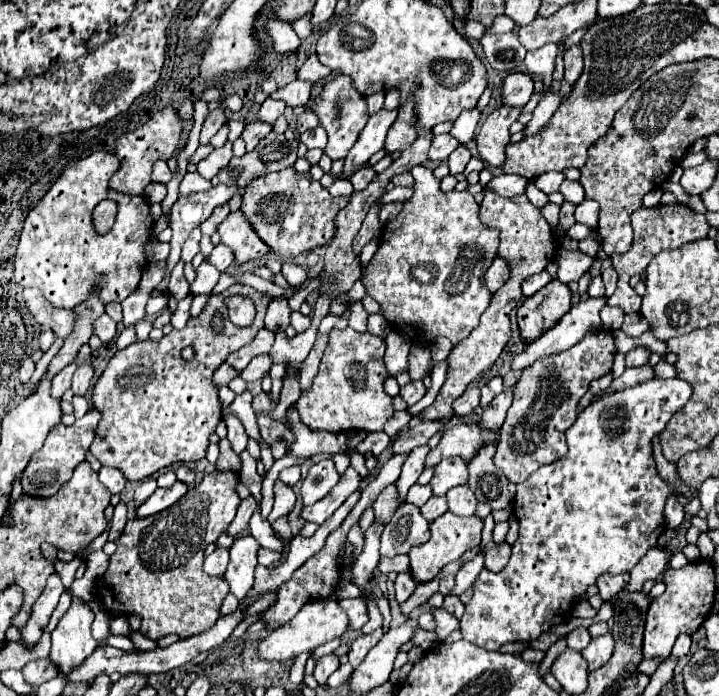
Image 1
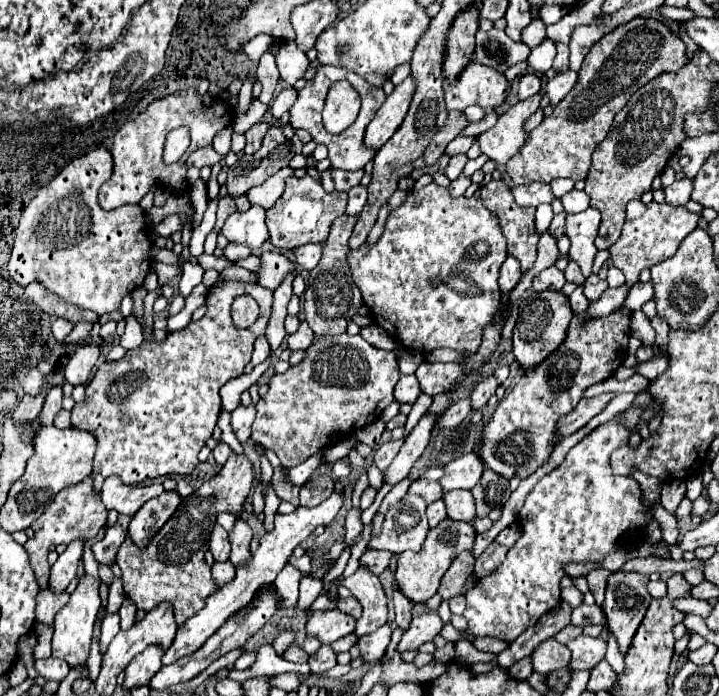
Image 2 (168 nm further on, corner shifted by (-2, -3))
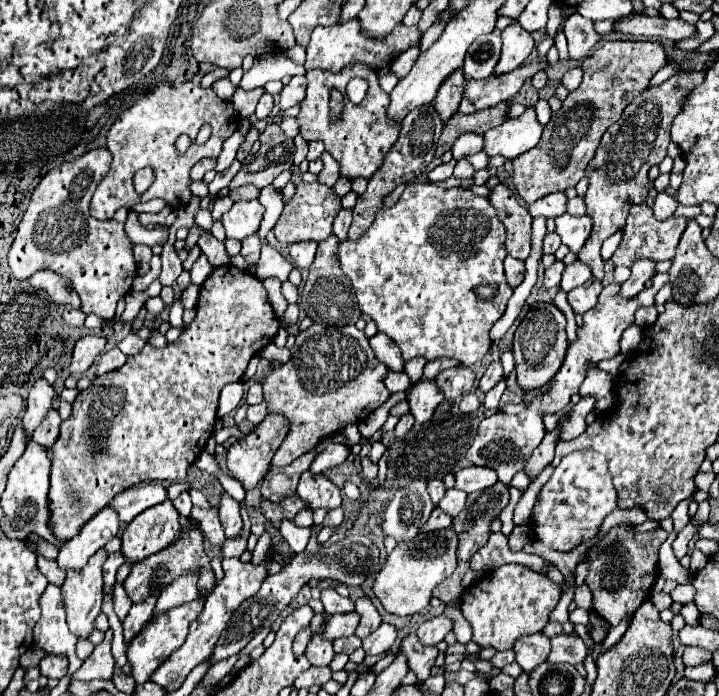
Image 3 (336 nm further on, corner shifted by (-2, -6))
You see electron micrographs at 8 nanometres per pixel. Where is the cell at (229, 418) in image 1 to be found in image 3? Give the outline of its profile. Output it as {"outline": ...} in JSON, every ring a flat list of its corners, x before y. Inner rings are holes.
{"outline":[[261,402,261,404,257,404,257,406,249,406,245,418,247,418,253,426,257,426,257,424,263,422,265,416,267,416,267,408,265,408,265,402]]}

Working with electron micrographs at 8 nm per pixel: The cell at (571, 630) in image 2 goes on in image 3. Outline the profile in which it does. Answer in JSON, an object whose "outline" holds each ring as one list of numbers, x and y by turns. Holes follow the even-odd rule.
{"outline":[[549,622,545,628,543,628,543,634,553,638,553,636,559,636,559,634,571,634,573,632,573,624,571,622,565,622,565,624,559,624,559,622]]}

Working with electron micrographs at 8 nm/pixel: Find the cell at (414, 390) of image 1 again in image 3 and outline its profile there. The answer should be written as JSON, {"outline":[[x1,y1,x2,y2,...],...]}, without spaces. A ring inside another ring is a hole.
{"outline":[[389,370,387,378,385,378,385,386,389,392,403,392,403,390,409,390,411,380,405,372,391,372]]}

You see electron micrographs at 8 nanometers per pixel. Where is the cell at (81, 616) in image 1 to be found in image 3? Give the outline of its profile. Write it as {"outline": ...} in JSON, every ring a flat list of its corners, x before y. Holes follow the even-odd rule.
{"outline":[[97,550,81,572,67,572,65,584,61,586,63,610,67,614,67,626,79,640,85,640,93,622,101,612,103,598,103,576,101,568,107,560,105,550]]}

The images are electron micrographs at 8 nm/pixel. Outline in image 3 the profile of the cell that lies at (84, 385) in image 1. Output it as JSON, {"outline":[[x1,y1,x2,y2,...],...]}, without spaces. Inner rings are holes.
{"outline":[[83,336,81,340,77,340,73,350,71,376,81,378,89,370,89,366,95,362,95,358,103,352,105,342,107,340,103,336]]}

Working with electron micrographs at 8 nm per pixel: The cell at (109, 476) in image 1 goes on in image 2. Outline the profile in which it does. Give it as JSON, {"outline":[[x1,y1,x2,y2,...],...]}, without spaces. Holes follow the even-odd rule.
{"outline":[[107,477,101,489,101,501,107,507,107,511,115,509,117,513,123,515,133,515,139,511,143,503,157,497,163,493,163,485,157,483,156,490,149,490,143,485,121,485,119,477]]}

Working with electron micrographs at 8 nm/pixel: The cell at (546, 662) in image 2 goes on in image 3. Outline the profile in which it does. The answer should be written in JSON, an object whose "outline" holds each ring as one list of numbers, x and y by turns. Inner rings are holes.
{"outline":[[537,632,533,636,523,636,521,640,517,640,513,650,517,654,517,664,529,674,537,666,547,662,547,656,551,652,551,640,545,634]]}

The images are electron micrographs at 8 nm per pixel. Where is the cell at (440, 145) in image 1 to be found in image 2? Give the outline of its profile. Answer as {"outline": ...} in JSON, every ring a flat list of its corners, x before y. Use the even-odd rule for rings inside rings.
{"outline":[[459,135,457,139,453,139,453,141,447,145,445,153,447,153,449,157,459,155,459,153,467,153,467,151,471,149,471,145,475,143,475,139,477,139,477,137,463,137,463,135]]}

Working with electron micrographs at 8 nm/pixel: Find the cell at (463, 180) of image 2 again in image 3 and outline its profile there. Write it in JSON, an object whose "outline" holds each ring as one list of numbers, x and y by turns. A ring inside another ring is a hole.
{"outline":[[459,160,457,166,455,166,455,178,461,178,461,180,467,180,467,178,473,178,475,170,473,166,467,162,467,160]]}

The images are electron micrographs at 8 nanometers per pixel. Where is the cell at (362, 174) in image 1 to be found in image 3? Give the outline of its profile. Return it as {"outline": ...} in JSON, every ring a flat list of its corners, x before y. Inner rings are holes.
{"outline":[[341,208,335,222,333,222,333,234,337,234,339,240,347,240,347,230,351,226,351,218,353,218,353,210,349,208]]}

